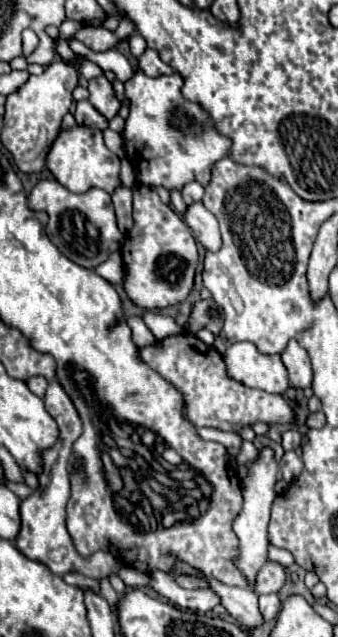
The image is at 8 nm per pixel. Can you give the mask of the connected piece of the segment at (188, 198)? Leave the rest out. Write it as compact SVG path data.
M187 183L187 185L181 189L181 195L183 195L183 201L185 201L187 205L191 205L191 203L201 201L203 191L205 191L205 187L203 187L201 183Z

